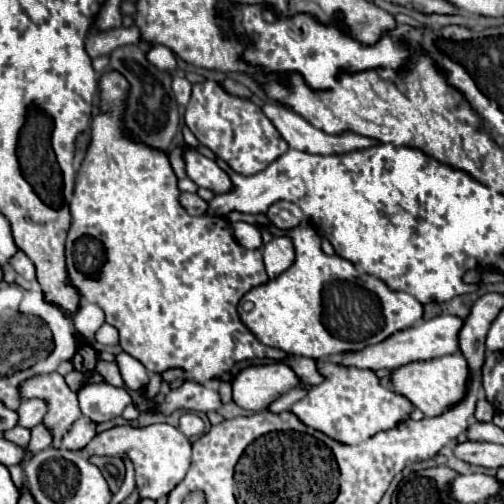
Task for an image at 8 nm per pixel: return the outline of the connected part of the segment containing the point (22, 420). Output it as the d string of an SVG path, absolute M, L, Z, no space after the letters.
M30 399L30 401L22 401L20 403L20 407L18 407L18 425L22 425L22 427L26 427L26 429L32 429L32 427L36 427L40 421L42 421L42 417L44 417L44 413L46 413L46 403L42 401L42 399Z

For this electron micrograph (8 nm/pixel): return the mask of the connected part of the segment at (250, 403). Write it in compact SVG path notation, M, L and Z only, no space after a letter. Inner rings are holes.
M270 363L258 367L246 367L232 383L234 403L242 409L262 411L274 399L294 389L298 383L296 373L284 363Z

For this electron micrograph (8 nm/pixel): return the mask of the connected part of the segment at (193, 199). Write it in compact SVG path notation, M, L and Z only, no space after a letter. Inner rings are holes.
M180 193L180 205L190 213L190 215L204 215L208 203L202 201L196 193Z

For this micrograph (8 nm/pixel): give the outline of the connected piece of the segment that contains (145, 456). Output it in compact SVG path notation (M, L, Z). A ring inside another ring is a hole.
M156 423L150 427L114 427L110 431L104 431L100 435L96 435L92 439L92 443L88 443L88 447L84 447L84 451L80 451L82 457L90 457L90 455L122 455L128 457L134 463L136 469L136 489L140 493L140 497L148 497L148 499L160 499L164 495L168 495L186 475L188 467L190 467L190 441L186 439L186 435L166 423Z

